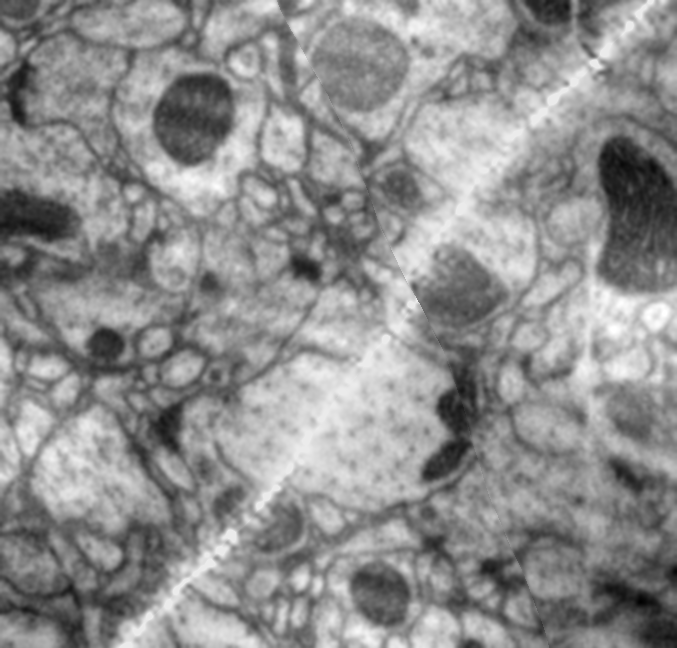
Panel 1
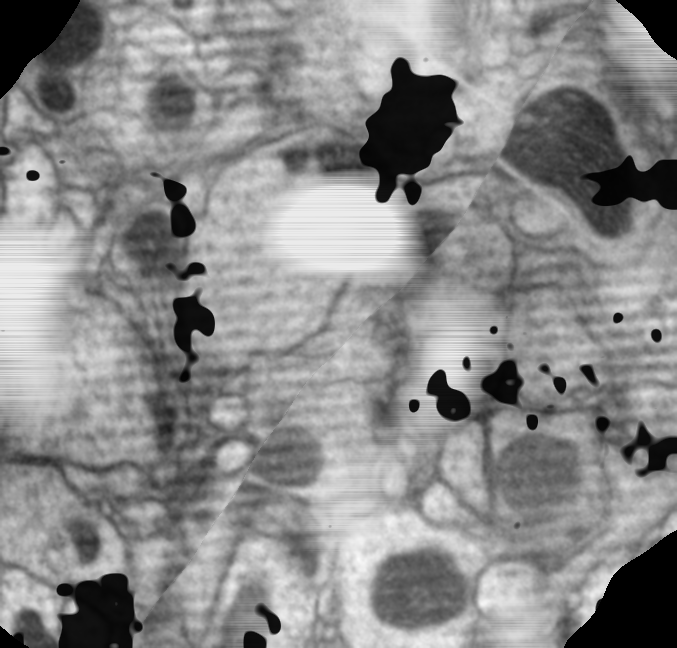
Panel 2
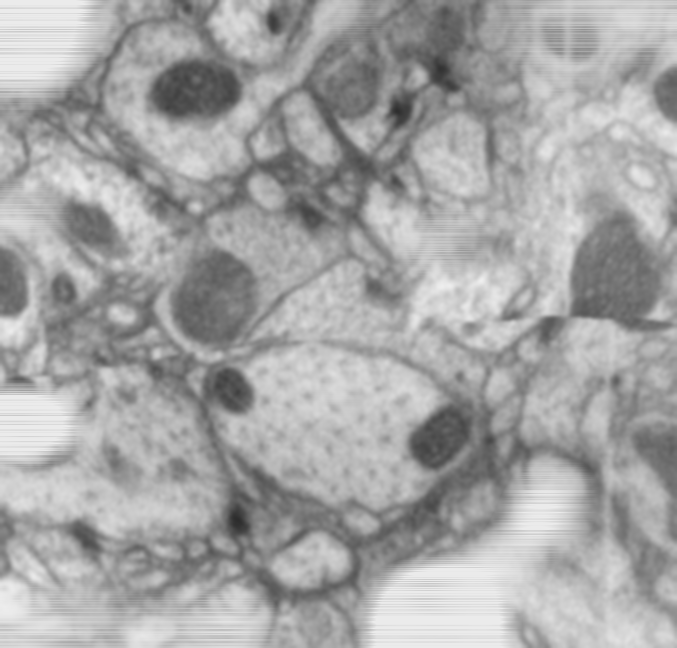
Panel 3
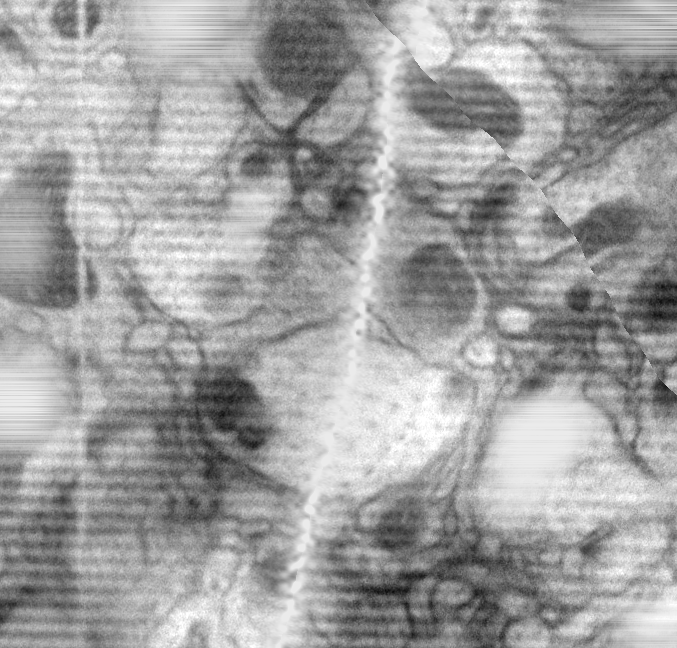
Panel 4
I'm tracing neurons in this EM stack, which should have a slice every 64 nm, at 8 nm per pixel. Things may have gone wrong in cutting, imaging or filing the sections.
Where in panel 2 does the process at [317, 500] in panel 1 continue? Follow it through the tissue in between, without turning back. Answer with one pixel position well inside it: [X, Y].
[192, 188]

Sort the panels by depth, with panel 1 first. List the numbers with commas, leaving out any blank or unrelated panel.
1, 2, 4, 3

